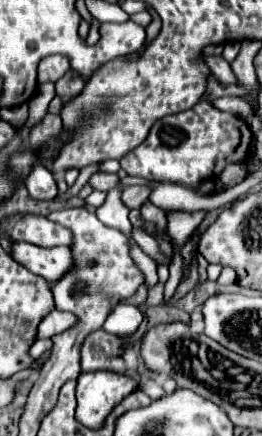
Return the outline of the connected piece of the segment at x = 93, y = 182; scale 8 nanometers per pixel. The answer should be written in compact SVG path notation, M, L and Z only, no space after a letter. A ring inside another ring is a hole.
M101 170L89 178L89 186L95 190L103 190L103 192L113 188L117 182L119 182L117 174L109 174L109 172L101 172Z

